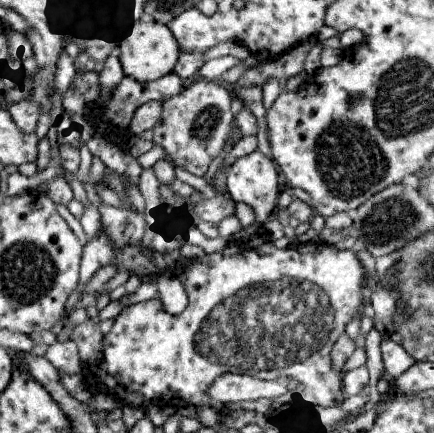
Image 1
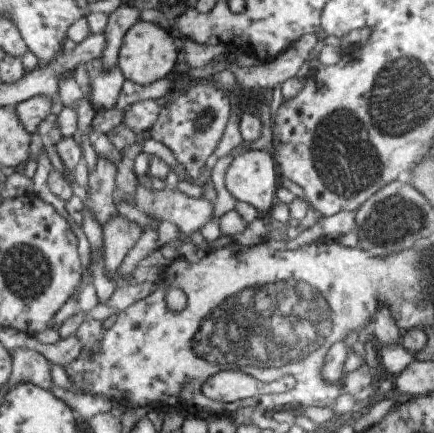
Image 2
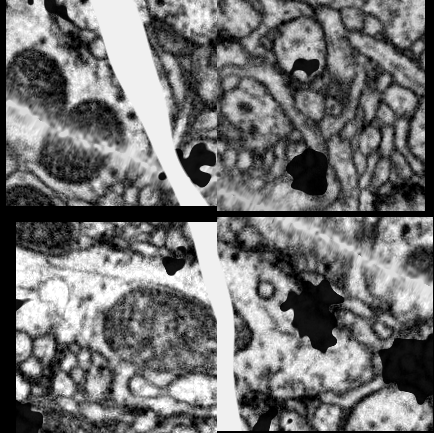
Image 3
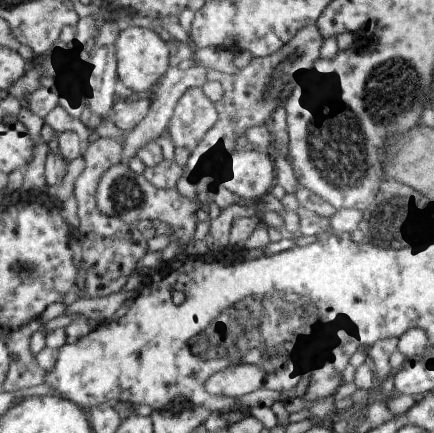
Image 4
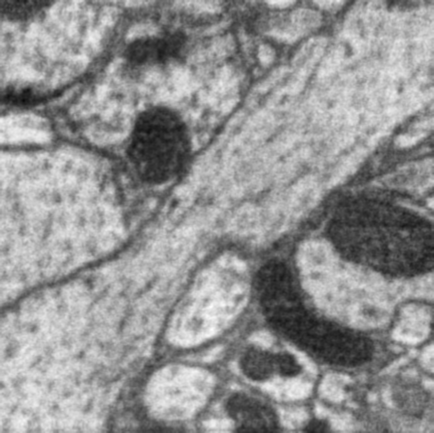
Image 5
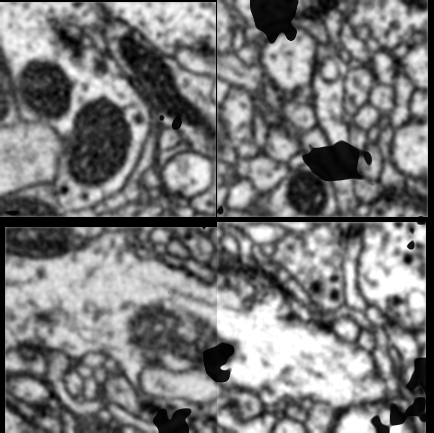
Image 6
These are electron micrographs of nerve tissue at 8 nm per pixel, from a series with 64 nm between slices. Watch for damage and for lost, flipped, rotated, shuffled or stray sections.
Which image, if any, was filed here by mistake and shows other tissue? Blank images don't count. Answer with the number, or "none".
5

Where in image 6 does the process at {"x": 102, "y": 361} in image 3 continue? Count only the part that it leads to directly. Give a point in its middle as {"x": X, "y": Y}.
{"x": 116, "y": 391}

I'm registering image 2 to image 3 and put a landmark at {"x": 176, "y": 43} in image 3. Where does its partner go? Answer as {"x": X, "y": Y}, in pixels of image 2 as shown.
{"x": 290, "y": 57}

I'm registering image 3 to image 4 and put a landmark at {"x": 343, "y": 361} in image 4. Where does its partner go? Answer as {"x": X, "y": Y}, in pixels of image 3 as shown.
{"x": 84, "y": 367}

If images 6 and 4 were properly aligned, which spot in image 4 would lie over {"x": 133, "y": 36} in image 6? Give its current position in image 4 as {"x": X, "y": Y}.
{"x": 299, "y": 34}

